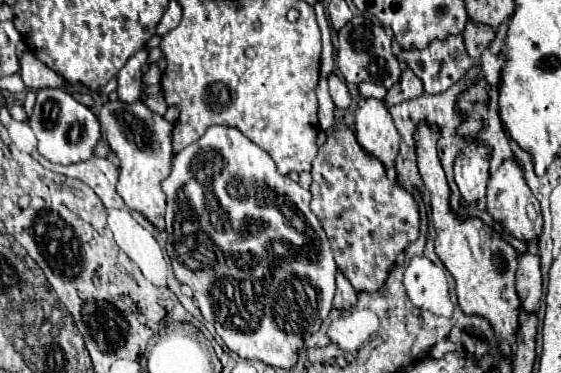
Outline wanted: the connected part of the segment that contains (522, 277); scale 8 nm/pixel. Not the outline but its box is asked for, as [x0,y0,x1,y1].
[517,251,541,313]

